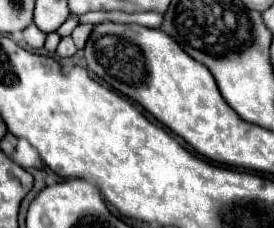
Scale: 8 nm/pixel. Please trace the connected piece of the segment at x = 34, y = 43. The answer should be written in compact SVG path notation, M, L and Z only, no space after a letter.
M31 23L25 31L23 31L23 39L25 39L25 43L29 45L29 47L33 47L33 49L41 49L43 47L43 43L45 43L45 33L39 33L39 29Z

